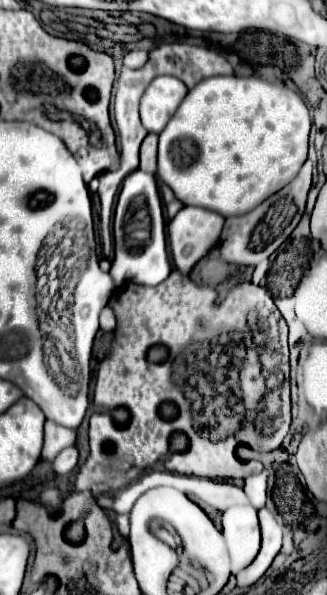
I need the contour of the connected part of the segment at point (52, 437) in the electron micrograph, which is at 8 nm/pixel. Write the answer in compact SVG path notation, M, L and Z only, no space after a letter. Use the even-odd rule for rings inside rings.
M50 419L44 425L44 449L40 459L42 461L52 461L64 447L70 447L76 443L76 433L60 427L58 423L52 423Z

